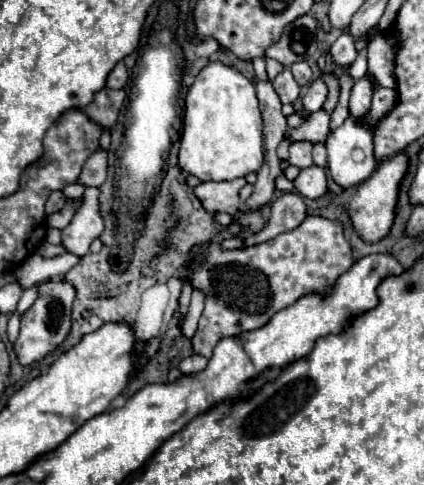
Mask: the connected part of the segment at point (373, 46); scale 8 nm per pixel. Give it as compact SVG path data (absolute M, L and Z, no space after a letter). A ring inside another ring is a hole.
M376 34L368 44L368 72L374 74L376 82L394 88L394 40L392 34Z

